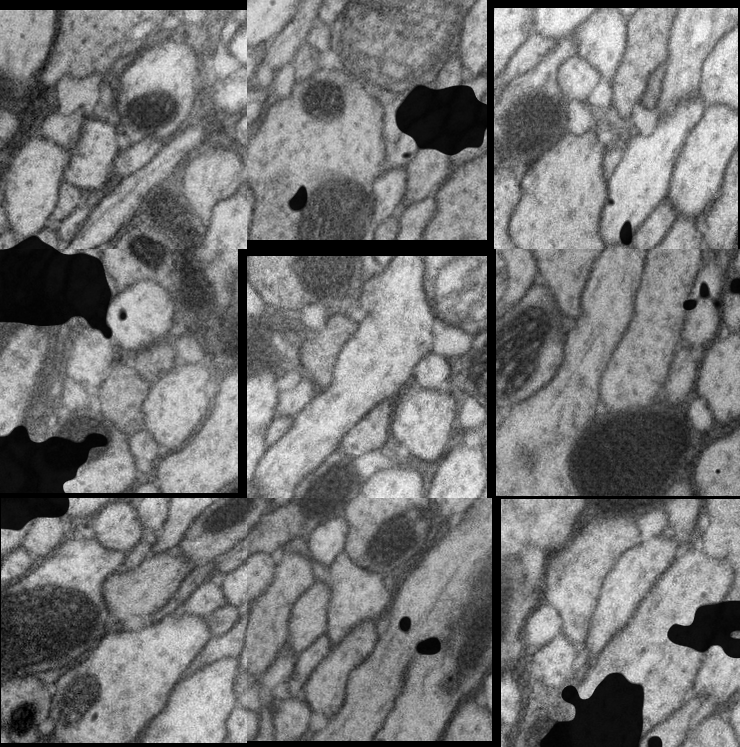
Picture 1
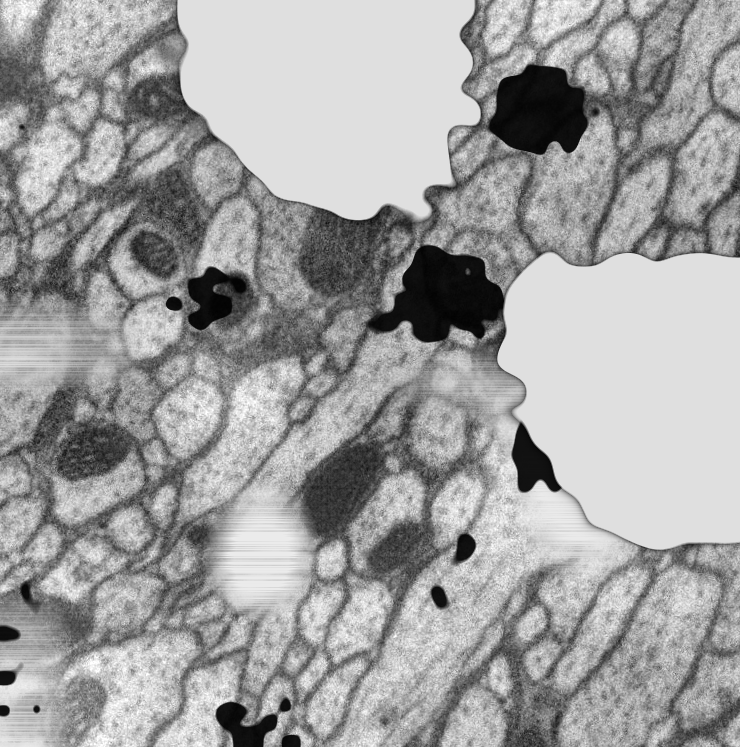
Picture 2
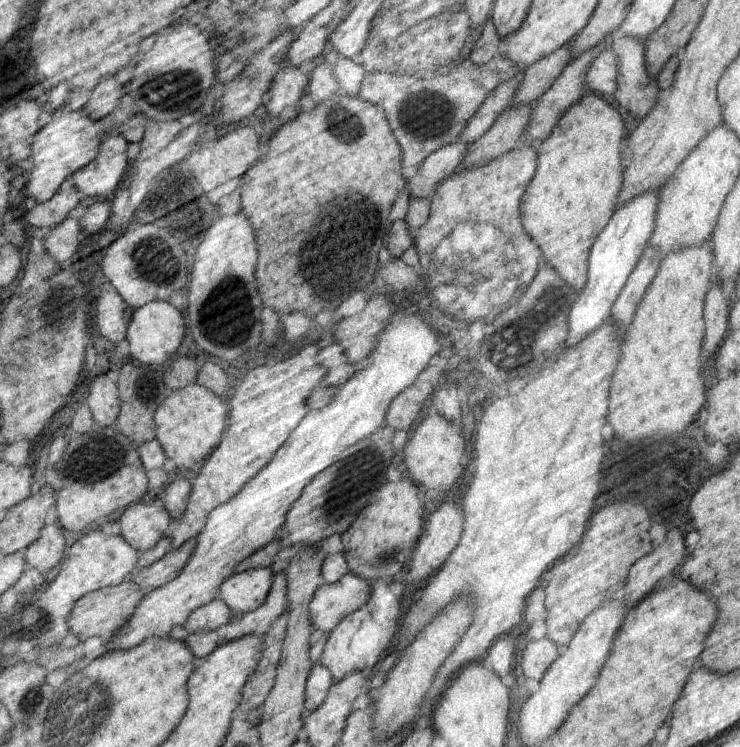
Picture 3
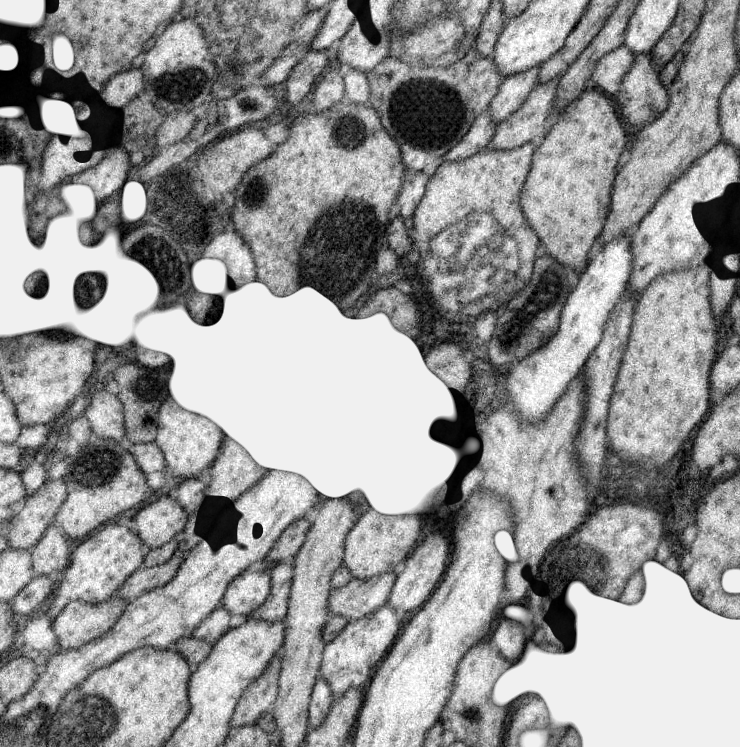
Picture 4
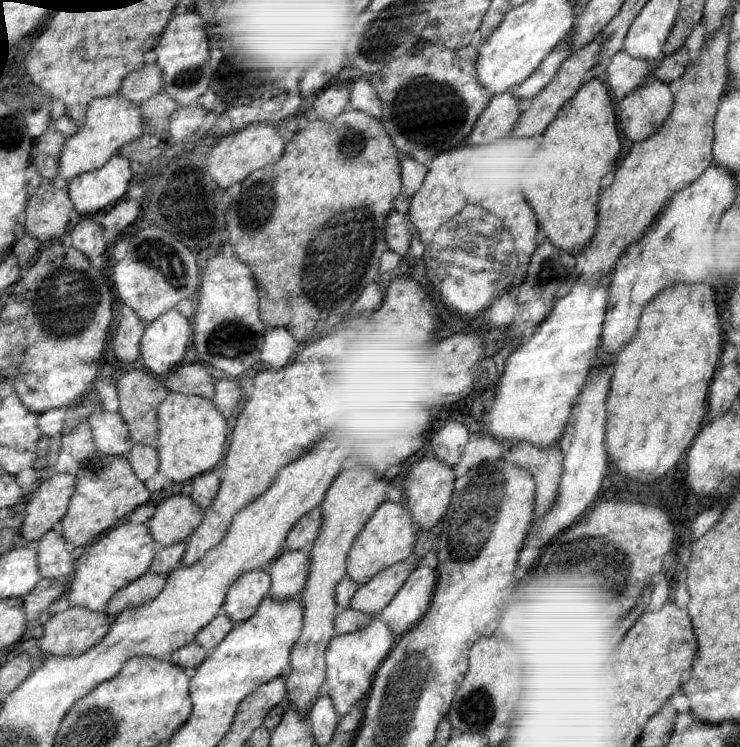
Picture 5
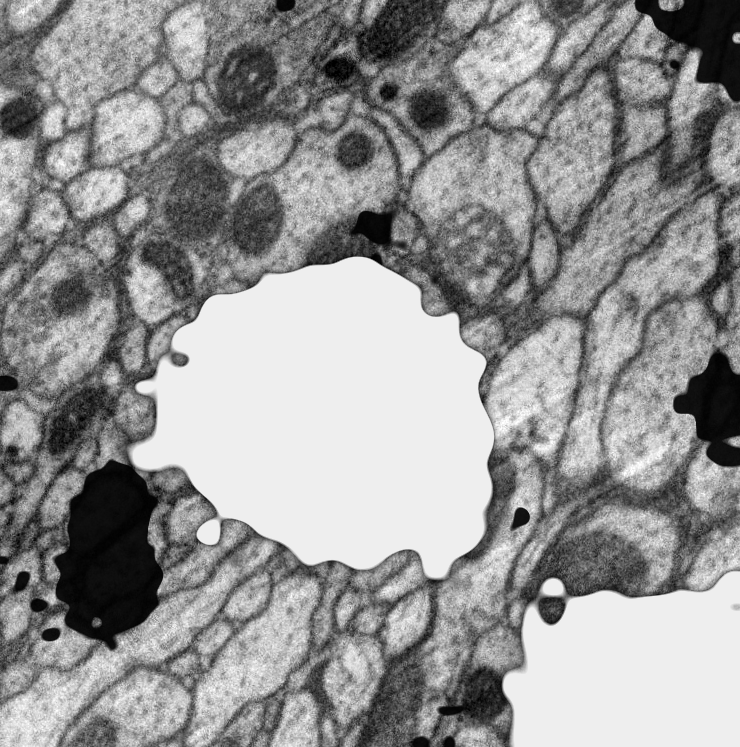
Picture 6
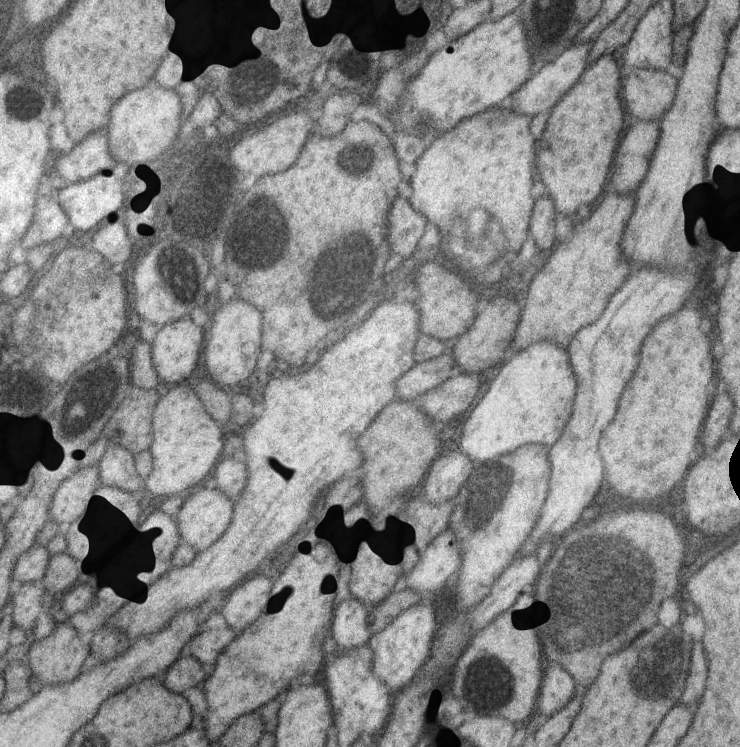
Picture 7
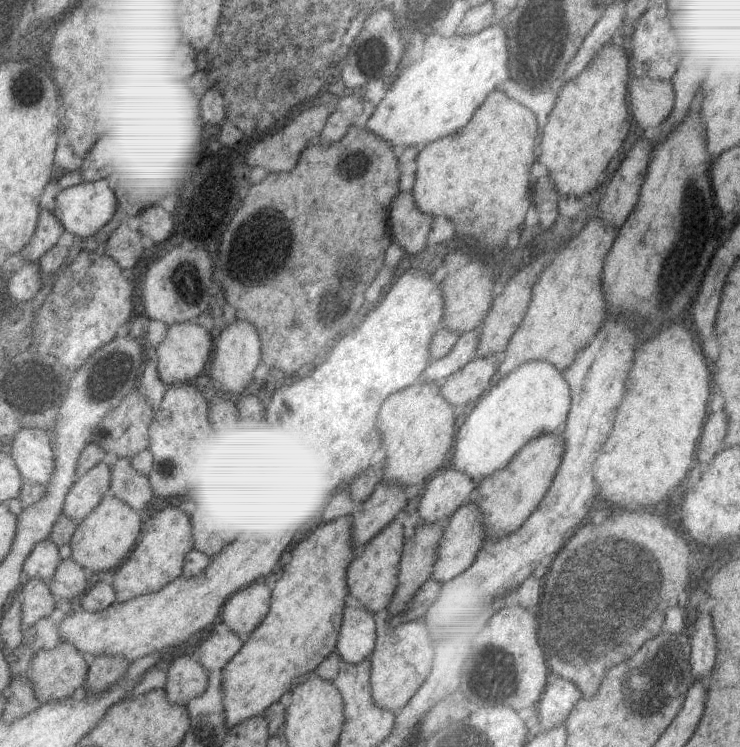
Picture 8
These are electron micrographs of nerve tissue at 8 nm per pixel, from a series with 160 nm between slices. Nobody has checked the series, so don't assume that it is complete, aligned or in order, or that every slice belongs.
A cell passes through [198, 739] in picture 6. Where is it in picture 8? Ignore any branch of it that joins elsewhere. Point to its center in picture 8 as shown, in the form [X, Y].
[309, 602]

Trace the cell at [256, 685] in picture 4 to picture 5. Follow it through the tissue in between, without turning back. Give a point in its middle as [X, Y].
[253, 710]

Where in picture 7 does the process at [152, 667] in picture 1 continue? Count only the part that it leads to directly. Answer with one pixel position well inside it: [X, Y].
[152, 712]

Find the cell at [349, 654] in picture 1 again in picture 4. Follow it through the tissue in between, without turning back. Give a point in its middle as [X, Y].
[322, 743]

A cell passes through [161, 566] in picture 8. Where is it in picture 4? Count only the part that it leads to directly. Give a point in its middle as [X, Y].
[101, 565]

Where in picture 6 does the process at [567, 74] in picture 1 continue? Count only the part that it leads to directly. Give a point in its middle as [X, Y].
[636, 81]

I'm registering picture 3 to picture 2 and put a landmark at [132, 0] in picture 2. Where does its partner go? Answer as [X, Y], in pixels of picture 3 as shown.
[132, 0]

